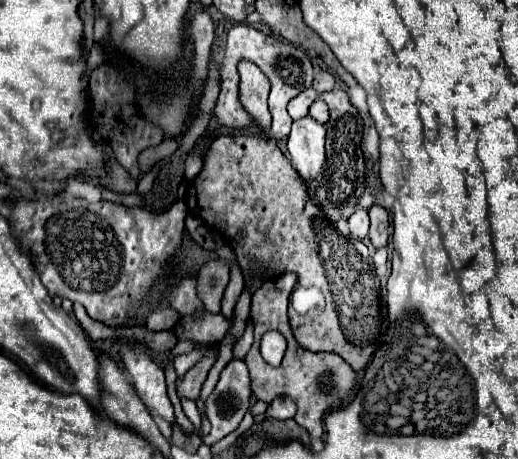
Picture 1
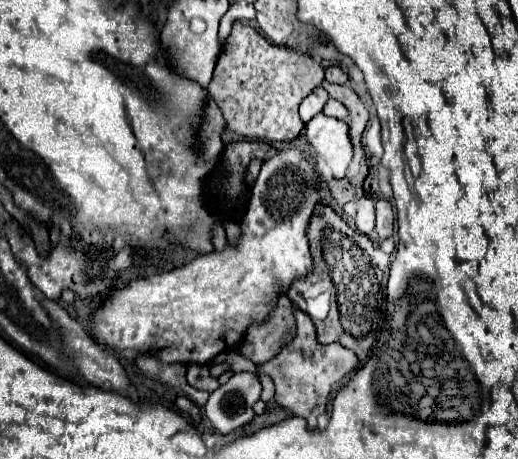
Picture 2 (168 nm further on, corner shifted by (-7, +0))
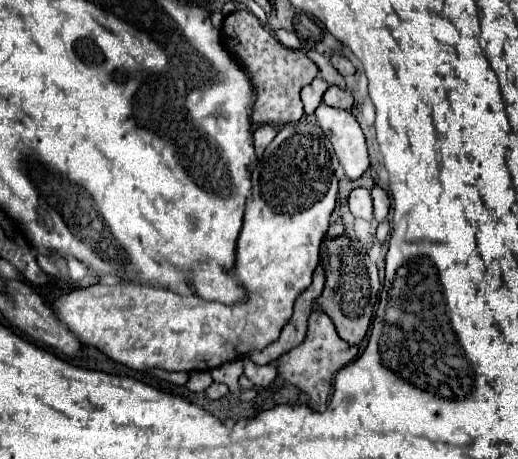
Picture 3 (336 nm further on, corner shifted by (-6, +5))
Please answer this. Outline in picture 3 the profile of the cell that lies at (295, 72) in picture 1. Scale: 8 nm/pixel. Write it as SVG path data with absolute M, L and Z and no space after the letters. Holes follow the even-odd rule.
M236 10L230 16L226 16L224 24L222 24L222 30L220 30L220 36L222 36L224 48L232 56L236 56L236 60L246 70L246 74L250 78L250 84L254 88L256 100L254 100L254 106L252 106L252 124L262 126L262 124L294 124L294 122L298 122L304 116L300 90L302 90L302 86L310 84L318 76L318 66L302 50L290 50L290 48L282 46L274 38L274 34L268 28L264 28L260 24L260 20L248 10Z

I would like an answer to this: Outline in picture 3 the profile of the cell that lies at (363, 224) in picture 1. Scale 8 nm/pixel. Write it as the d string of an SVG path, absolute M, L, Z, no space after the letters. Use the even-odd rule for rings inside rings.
M354 188L350 192L348 204L350 204L350 212L356 218L362 218L362 220L372 220L374 218L372 216L372 198L370 198L368 188Z

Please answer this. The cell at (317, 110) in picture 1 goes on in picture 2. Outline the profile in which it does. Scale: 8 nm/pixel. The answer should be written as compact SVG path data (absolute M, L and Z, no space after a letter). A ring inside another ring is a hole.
M329 99L327 101L327 105L325 105L325 109L323 109L323 113L327 115L327 117L335 117L335 119L341 119L341 121L345 121L347 119L347 109L337 101L337 99Z

